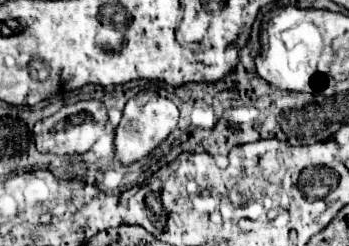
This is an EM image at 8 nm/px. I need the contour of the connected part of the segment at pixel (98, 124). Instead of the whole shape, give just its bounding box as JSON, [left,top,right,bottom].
[33,101,107,155]

